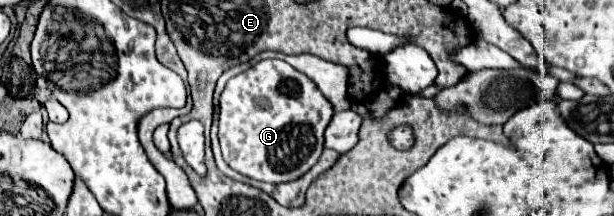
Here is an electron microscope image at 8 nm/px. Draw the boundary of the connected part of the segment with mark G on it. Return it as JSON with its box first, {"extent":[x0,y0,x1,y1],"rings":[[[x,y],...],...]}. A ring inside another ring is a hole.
{"extent":[219,60,333,182],"rings":[[[261,60],[233,76],[221,94],[219,142],[225,162],[261,182],[289,182],[307,174],[325,148],[323,132],[333,116],[331,102],[303,72],[283,60]]]}

